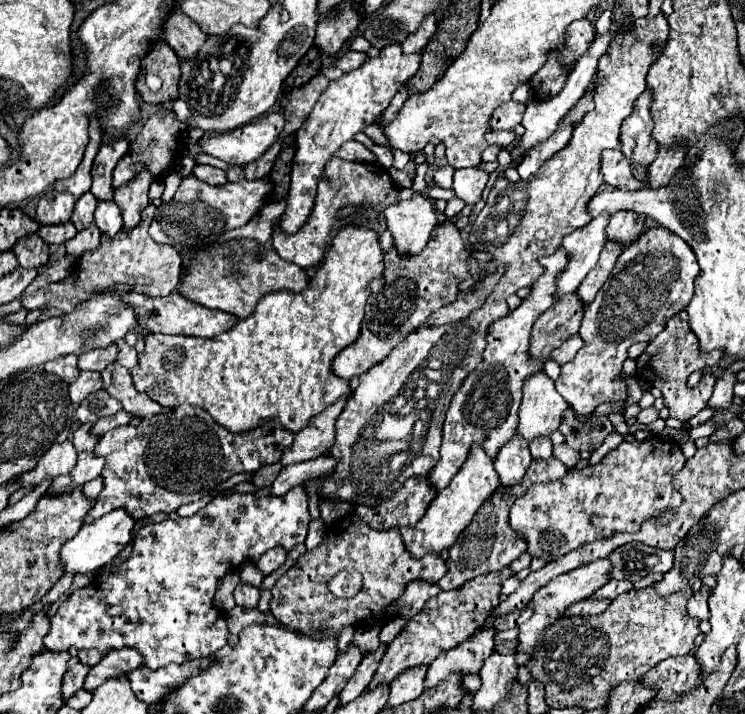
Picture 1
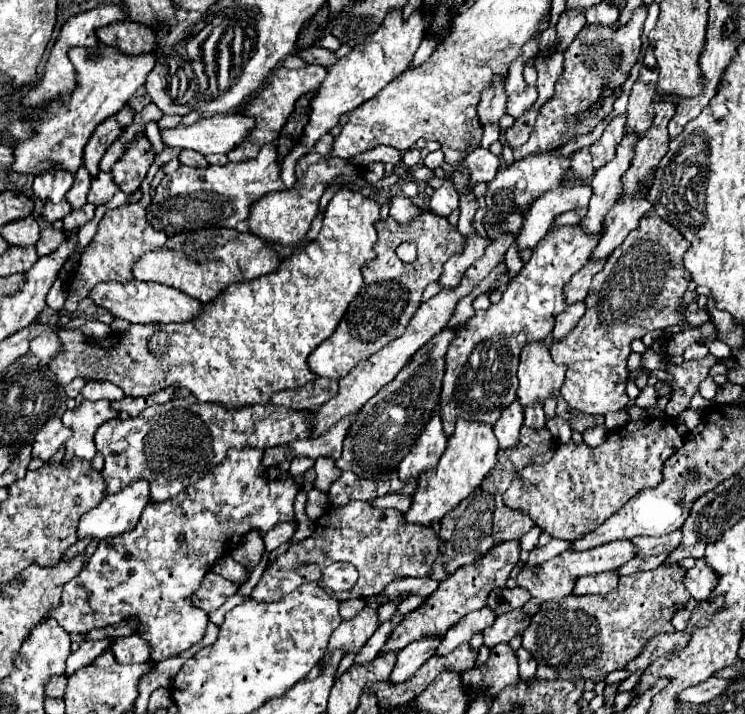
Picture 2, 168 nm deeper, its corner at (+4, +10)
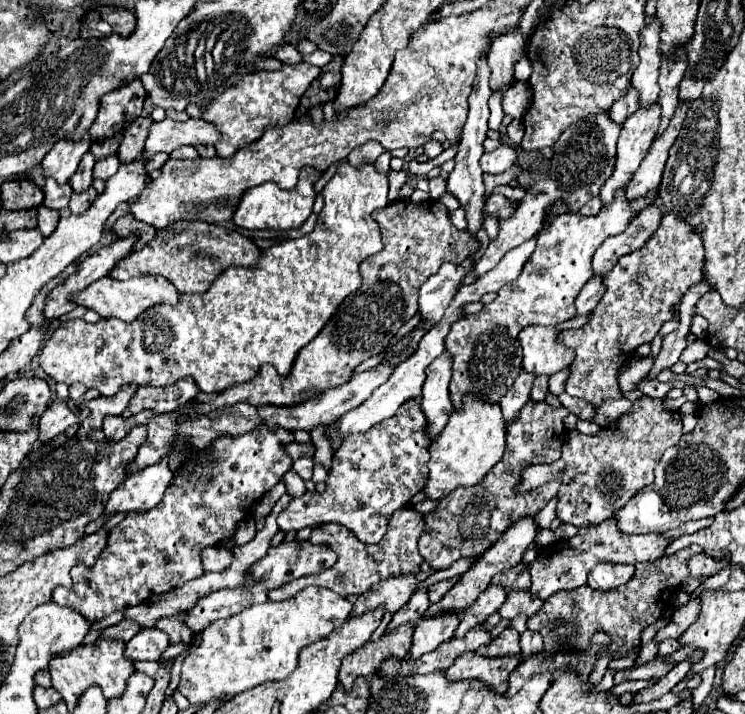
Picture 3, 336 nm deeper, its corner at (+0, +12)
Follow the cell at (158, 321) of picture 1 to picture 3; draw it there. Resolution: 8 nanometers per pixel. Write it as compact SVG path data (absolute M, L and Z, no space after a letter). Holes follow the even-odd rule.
M104 276L100 280L92 282L84 292L76 294L74 298L76 298L78 306L96 310L102 318L120 318L124 322L134 322L144 310L148 310L152 306L158 306L158 304L178 306L178 302L180 302L178 296L180 296L178 290L162 276L138 276L128 282L120 282L110 276Z

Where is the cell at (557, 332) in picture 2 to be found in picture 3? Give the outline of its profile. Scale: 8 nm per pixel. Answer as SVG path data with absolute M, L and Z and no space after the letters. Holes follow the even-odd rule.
M598 276L590 278L576 298L576 316L588 316L594 310L594 306L600 302L602 294L604 294L602 278Z

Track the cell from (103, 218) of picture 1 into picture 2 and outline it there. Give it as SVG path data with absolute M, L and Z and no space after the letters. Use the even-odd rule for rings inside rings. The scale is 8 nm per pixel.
M98 172L96 178L92 178L92 186L88 190L88 202L92 202L94 206L100 206L104 202L108 202L114 192L118 190L112 172Z

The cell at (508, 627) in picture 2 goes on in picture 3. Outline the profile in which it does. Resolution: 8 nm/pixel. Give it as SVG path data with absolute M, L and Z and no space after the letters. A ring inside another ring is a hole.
M510 592L506 602L500 606L498 614L504 620L512 620L516 614L526 614L528 618L534 616L540 608L542 608L542 600L536 600L536 596L532 596L530 592Z

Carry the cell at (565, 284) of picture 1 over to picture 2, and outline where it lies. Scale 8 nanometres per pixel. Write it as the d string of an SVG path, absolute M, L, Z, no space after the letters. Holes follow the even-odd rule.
M626 134L616 150L616 158L594 174L594 178L590 182L590 186L592 186L590 208L588 208L586 218L580 224L586 234L600 232L604 216L608 214L612 204L620 198L620 182L622 182L624 170L632 162L632 150L638 140L640 140L640 134Z

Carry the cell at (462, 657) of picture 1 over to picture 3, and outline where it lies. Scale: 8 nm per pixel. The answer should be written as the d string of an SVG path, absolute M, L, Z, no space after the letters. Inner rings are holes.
M490 586L488 590L484 590L484 592L478 596L478 600L476 600L468 610L462 612L462 620L460 620L454 636L456 636L456 638L458 638L458 636L462 638L470 628L474 628L474 626L478 626L478 624L484 624L484 620L486 620L490 614L494 614L494 612L504 604L504 600L506 600L504 588L494 588L494 586Z

